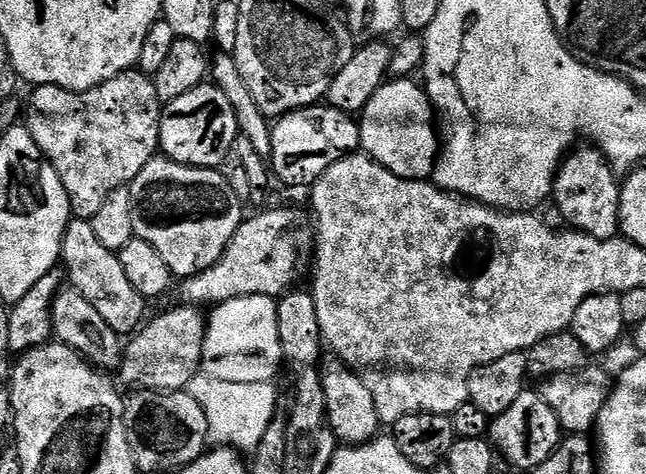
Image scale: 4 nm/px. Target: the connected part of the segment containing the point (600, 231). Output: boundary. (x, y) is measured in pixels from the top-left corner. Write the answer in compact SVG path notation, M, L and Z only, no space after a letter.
M576 146L569 151L556 173L552 196L564 215L569 229L590 234L590 238L615 240L620 232L620 186L621 181L608 159L595 146Z

